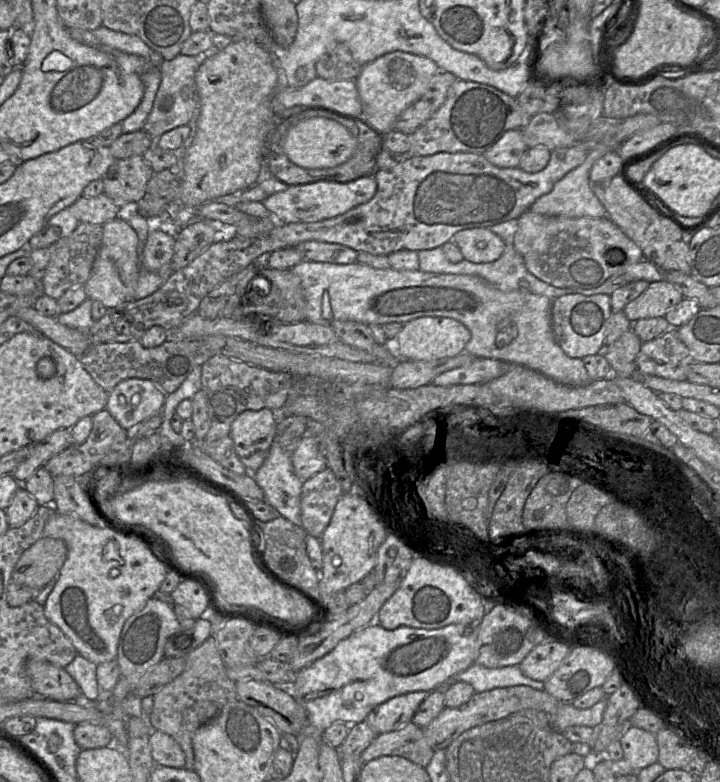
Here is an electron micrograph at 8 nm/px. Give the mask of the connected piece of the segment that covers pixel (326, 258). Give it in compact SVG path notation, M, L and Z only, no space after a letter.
M305 241L295 249L302 254L304 260L332 264L352 264L357 261L358 253L350 247L321 241Z

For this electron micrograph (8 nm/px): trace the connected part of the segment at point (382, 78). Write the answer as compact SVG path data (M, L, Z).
M404 51L386 53L363 65L355 79L362 104L359 120L381 135L394 130L398 116L410 104L421 99L431 78L439 70L438 65L431 59Z

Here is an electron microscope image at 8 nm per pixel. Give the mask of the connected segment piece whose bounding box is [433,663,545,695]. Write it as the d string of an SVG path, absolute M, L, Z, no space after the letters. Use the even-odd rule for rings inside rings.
M477 663L449 678L433 691L441 691L445 695L447 689L458 682L471 685L477 694L513 686L526 686L537 691L545 691L544 683L526 677L519 666L487 668Z

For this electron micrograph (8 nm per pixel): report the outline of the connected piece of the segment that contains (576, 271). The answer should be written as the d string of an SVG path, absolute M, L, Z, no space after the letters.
M529 210L518 218L514 248L523 257L530 273L557 288L596 288L618 271L644 259L640 247L608 217L568 218L564 216L545 216Z

